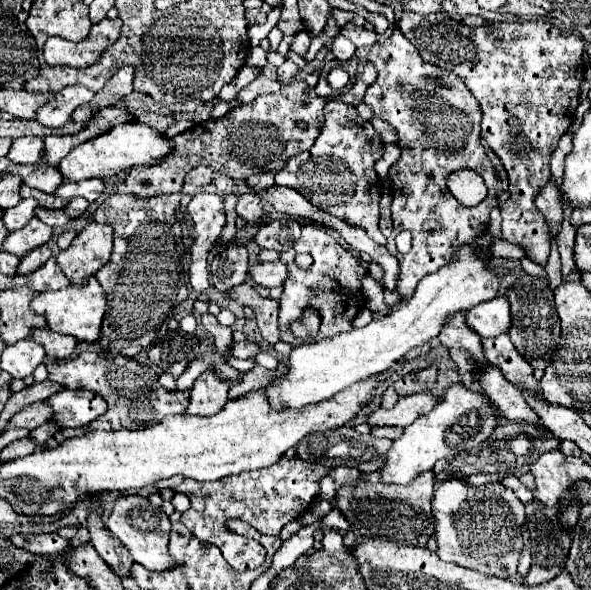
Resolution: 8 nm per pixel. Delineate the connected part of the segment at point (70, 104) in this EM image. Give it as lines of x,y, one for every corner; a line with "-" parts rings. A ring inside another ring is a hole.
69,86
69,88
63,88
53,102
45,104
35,120
43,126
49,126
49,128
59,128
63,126
65,122
71,120
71,114
75,108
91,102
91,96
95,96
95,92
91,92
89,88
85,86

